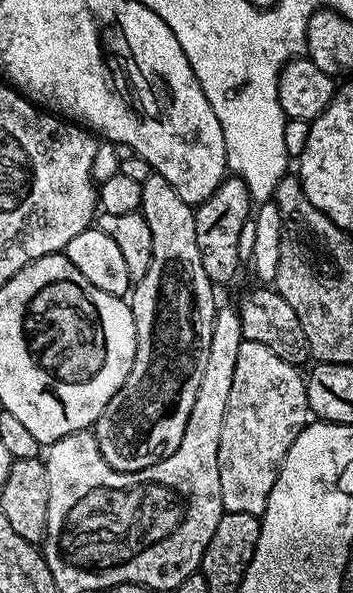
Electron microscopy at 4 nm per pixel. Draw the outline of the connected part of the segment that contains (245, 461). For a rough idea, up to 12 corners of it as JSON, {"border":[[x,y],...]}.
{"border":[[239,345],[219,433],[221,506],[260,516],[310,422],[307,379]]}

